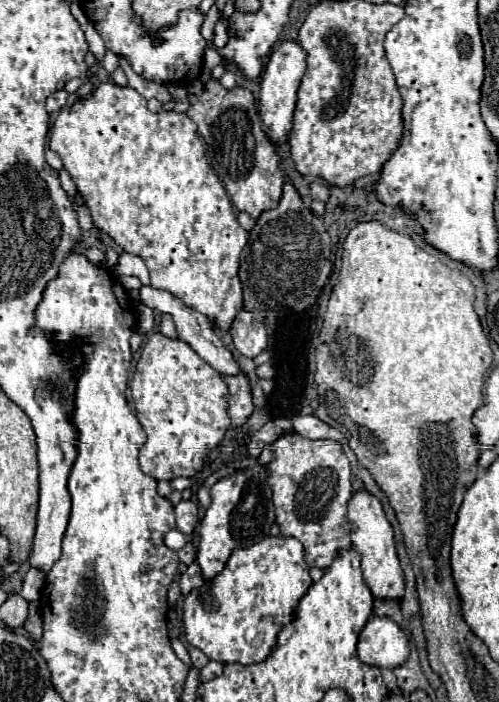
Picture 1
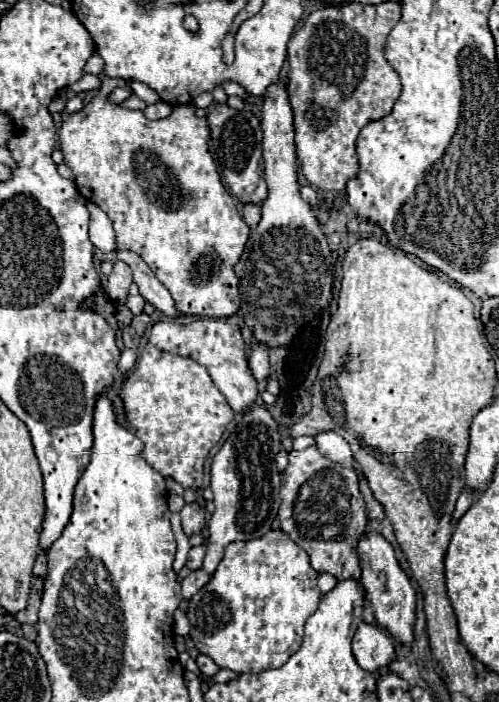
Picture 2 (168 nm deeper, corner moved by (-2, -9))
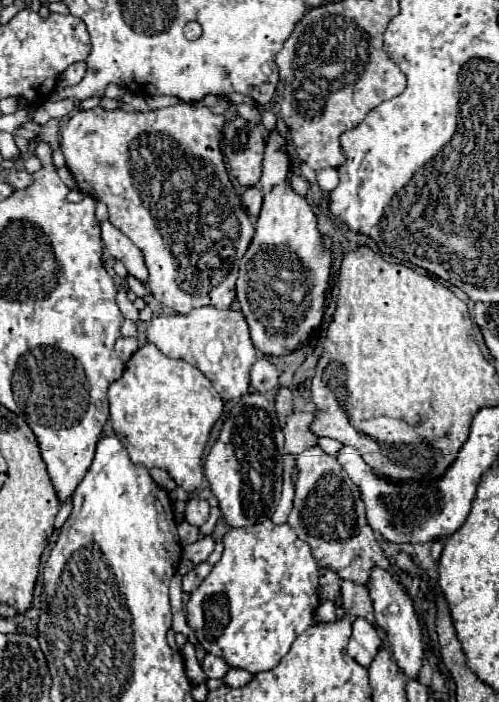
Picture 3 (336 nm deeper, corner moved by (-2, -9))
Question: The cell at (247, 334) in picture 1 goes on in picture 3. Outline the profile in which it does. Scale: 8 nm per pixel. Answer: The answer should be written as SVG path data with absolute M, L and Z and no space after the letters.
M258 356L258 360L254 362L254 366L250 370L250 384L260 394L266 394L266 392L278 388L278 368L266 356Z

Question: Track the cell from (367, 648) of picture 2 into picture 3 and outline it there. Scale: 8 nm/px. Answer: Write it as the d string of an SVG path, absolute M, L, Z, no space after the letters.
M356 618L352 622L352 636L348 642L348 654L364 668L370 666L370 662L374 660L374 656L380 650L380 636L376 632L376 628L366 622L364 618Z

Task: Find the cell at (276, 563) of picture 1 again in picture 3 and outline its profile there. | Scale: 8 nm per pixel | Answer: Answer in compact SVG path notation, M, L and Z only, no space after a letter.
M264 520L248 528L232 528L224 536L224 554L208 578L190 594L186 620L206 652L224 658L232 668L256 674L278 666L292 642L314 622L318 602L318 564L314 564L310 546L298 540L288 524L276 526Z

